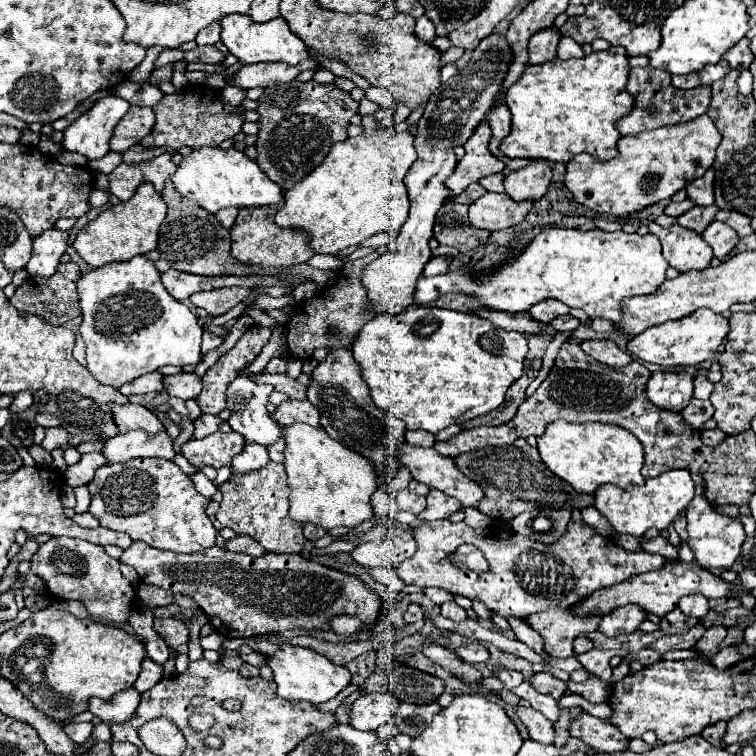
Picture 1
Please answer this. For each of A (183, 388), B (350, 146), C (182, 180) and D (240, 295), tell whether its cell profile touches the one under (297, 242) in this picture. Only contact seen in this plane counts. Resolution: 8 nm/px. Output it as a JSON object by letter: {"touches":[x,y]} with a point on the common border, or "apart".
{"A":"apart","B":{"touches":[295,229]},"C":{"touches":[261,206]},"D":"apart"}

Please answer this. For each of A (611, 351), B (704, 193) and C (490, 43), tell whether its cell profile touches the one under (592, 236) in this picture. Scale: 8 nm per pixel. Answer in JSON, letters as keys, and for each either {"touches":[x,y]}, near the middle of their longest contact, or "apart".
{"A":"apart","B":"apart","C":{"touches":[415,290]}}

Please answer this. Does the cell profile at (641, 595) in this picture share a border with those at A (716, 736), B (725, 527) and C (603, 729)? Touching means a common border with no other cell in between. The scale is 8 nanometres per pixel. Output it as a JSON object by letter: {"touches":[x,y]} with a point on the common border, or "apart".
{"A":"apart","B":{"touches":[699,564]},"C":"apart"}

